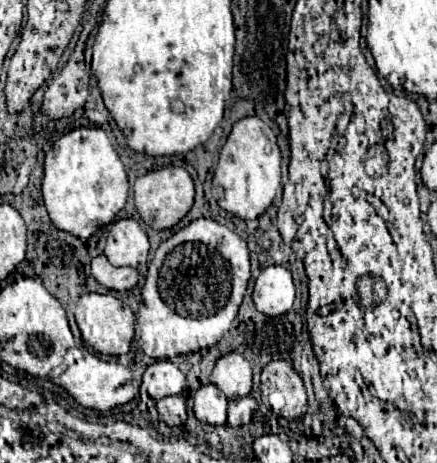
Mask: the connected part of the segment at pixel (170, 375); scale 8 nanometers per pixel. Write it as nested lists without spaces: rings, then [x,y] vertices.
[[[158,360],[146,368],[142,376],[142,386],[154,400],[160,400],[166,396],[182,394],[186,378],[170,360]]]

